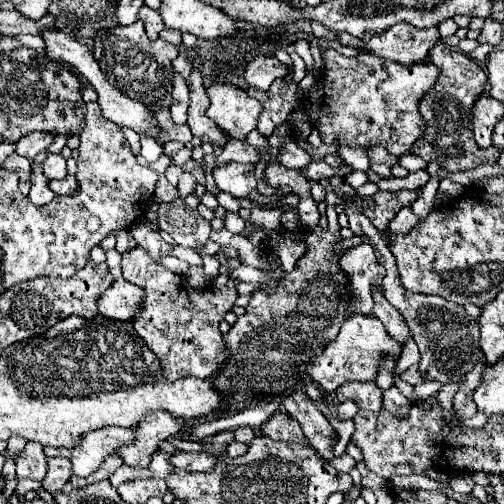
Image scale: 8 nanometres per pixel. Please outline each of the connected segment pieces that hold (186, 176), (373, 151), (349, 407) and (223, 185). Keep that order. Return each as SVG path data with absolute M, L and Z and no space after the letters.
M194 168L194 170L184 170L184 172L182 172L182 176L180 176L180 180L178 180L178 186L176 186L176 190L178 190L178 198L180 198L180 200L184 200L186 196L194 194L192 190L194 190L196 184L198 184L194 172L196 172L196 168Z
M376 146L368 149L368 157L370 158L370 168L382 176L382 178L392 178L392 166L396 166L398 158L387 152L386 149Z
M346 400L346 402L338 404L338 416L340 416L340 420L350 420L350 418L356 416L356 412L358 412L358 404L354 400L350 400L350 402Z
M228 162L214 170L216 186L222 192L230 192L236 198L248 198L248 194L256 188L258 180L254 174L254 164Z

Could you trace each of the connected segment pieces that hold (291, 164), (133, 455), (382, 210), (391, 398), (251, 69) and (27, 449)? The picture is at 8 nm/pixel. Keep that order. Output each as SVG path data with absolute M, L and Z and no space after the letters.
M288 142L288 144L284 144L282 150L280 150L280 162L282 162L286 168L298 170L298 168L308 166L308 164L312 162L312 156L310 156L306 150L302 150L296 142Z
M150 412L136 428L136 442L120 448L118 456L124 458L128 466L148 468L152 454L158 450L160 442L180 434L184 428L184 420L174 418L170 414Z
M420 188L418 190L400 190L400 192L378 192L378 194L374 194L372 200L376 202L376 208L374 208L372 224L378 230L386 230L388 228L388 220L400 208L410 206L418 196L420 196Z
M392 386L390 390L384 392L384 402L382 402L382 406L384 406L388 412L392 412L394 416L406 416L406 414L408 414L408 408L412 408L412 402L410 402L396 386Z
M258 56L246 66L244 80L248 82L248 86L254 86L266 92L276 78L286 74L288 74L288 68L282 62L278 62L274 56Z
M28 442L16 458L18 480L42 480L48 472L48 458L38 442Z

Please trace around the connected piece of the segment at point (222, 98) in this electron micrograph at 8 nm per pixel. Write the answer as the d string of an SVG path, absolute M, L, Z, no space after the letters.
M214 84L206 92L210 96L210 106L206 110L208 118L212 118L228 136L246 140L258 124L262 104L232 84Z

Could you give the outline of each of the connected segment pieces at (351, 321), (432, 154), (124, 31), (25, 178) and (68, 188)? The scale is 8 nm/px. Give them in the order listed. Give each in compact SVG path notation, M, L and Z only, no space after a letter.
M352 314L342 324L340 334L336 336L336 340L332 340L316 360L312 360L312 364L308 366L308 374L326 392L334 392L344 382L352 382L352 380L376 380L376 376L380 372L382 360L388 358L388 356L390 358L400 358L400 352L402 352L400 342L396 342L388 334L384 324L380 324L380 320L376 320L376 316Z
M438 40L434 48L428 52L428 62L432 62L440 74L436 84L424 94L420 100L420 116L426 122L426 130L420 140L414 142L412 154L424 158L426 162L440 162L440 168L448 172L462 172L462 170L474 170L480 164L496 164L500 156L500 148L490 146L486 150L480 150L474 144L472 136L472 122L474 122L474 102L486 88L486 74L480 64L476 64L468 54L456 52L450 46L444 44L444 40Z
M142 20L130 26L114 26L110 30L100 30L92 44L94 58L98 60L104 76L120 88L126 96L142 102L150 110L170 108L172 104L172 60L178 56L176 46L166 40L148 40Z
M14 152L4 160L2 166L8 172L16 172L20 176L20 190L22 190L22 194L28 194L28 188L30 188L30 160L24 158L24 156L18 156Z
M66 176L64 180L50 180L50 188L54 194L74 194L78 190L78 180L76 176Z

